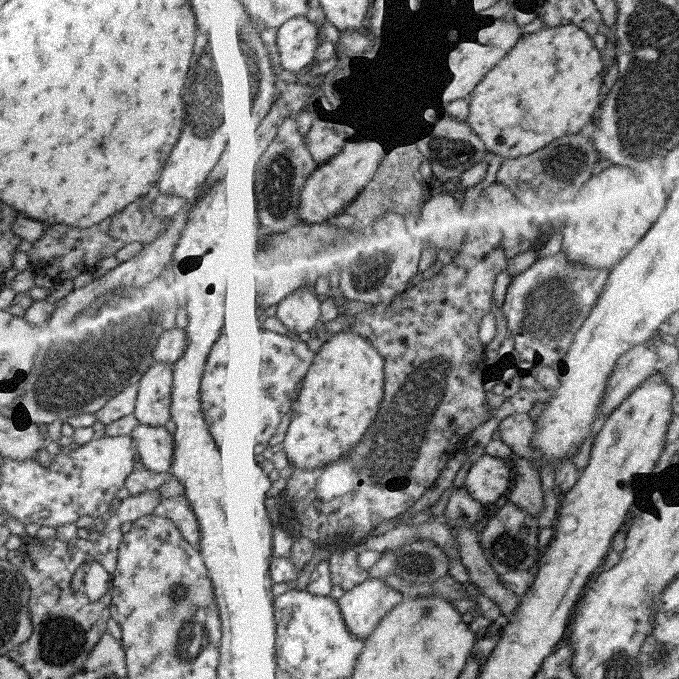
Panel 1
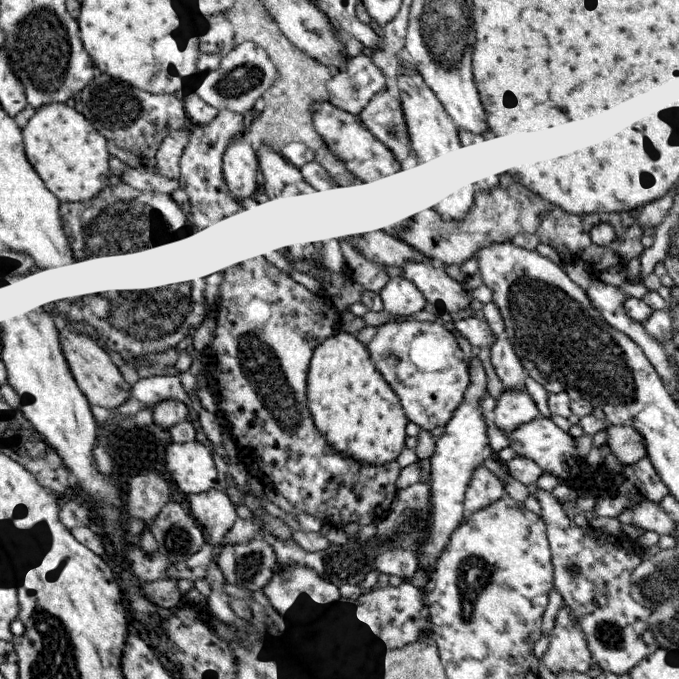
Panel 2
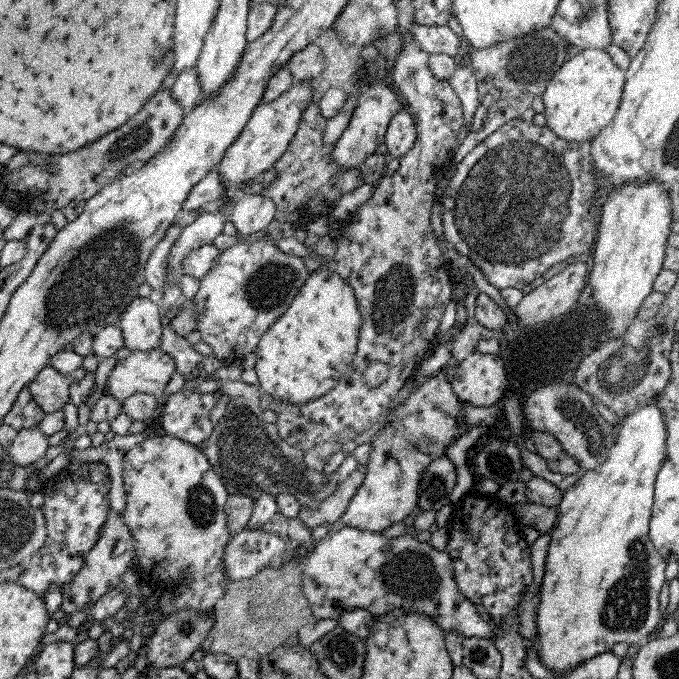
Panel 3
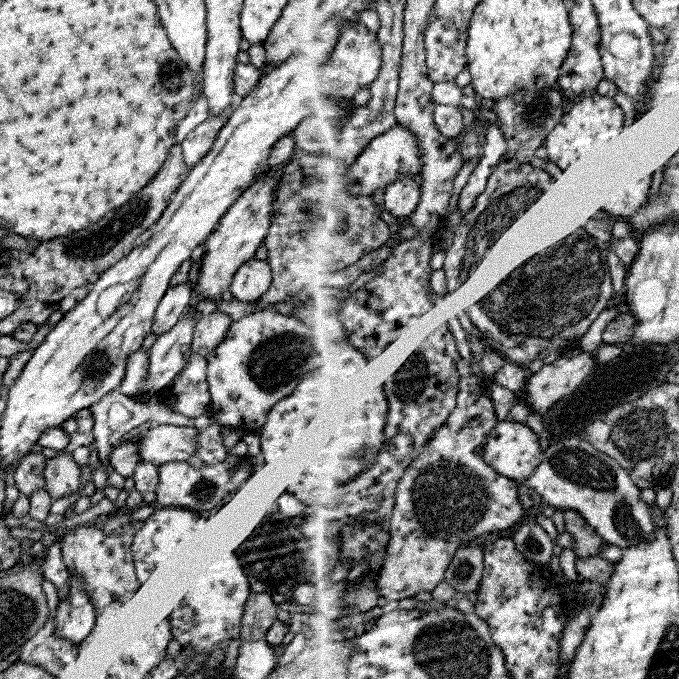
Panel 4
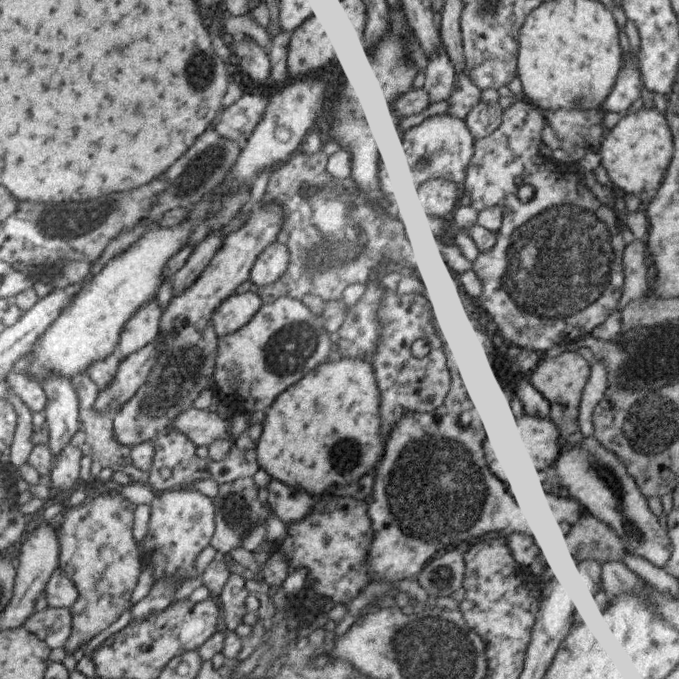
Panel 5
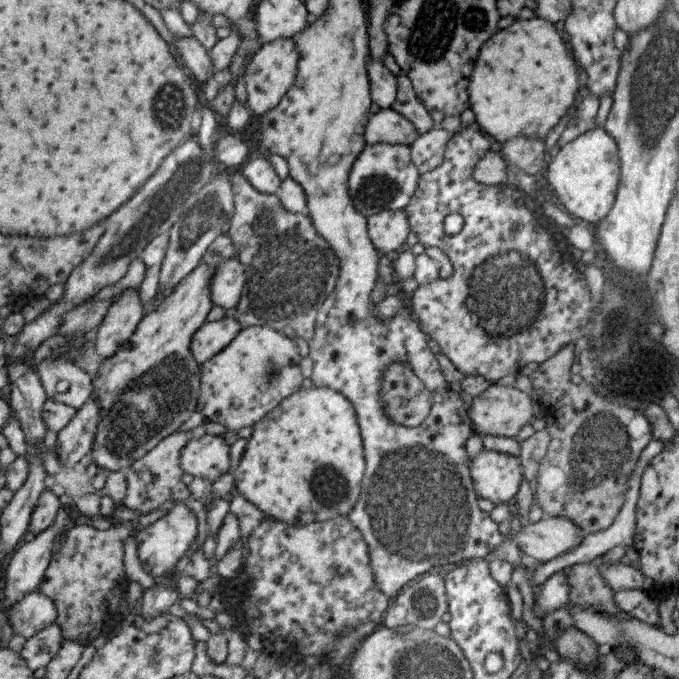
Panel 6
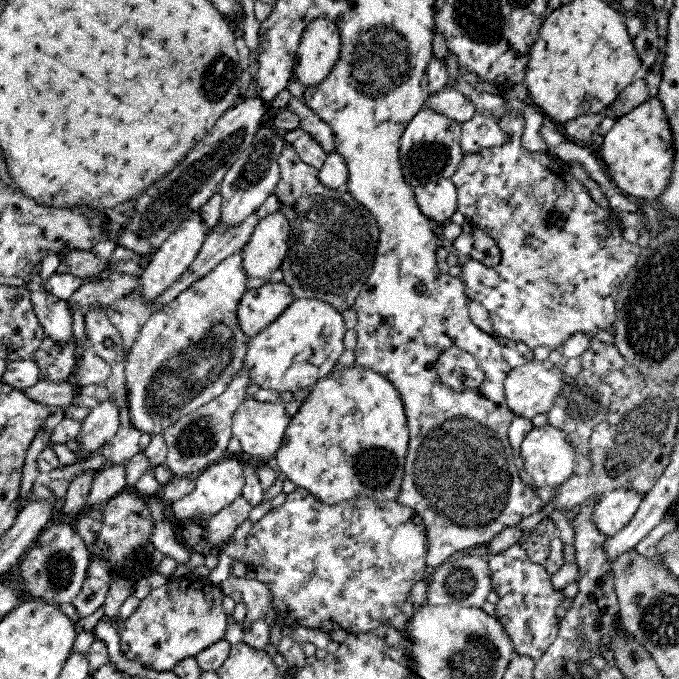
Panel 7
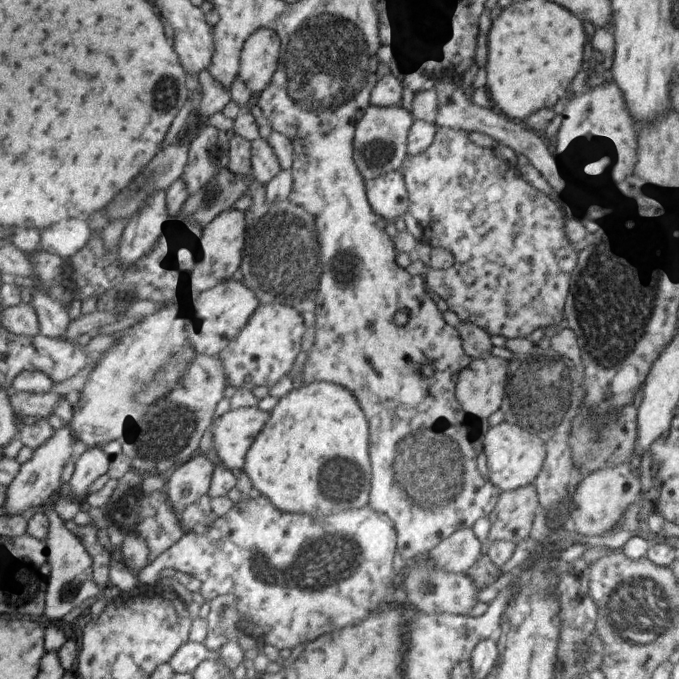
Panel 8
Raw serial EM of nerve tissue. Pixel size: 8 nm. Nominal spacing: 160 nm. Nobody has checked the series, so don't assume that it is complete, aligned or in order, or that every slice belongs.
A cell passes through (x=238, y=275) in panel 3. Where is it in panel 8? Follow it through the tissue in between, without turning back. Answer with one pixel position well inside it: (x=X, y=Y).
(x=267, y=347)

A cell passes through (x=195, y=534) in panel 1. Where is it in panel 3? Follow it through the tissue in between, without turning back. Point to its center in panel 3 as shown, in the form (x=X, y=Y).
(x=185, y=415)

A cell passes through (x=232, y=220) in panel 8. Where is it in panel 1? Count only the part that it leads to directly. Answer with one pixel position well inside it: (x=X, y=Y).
(x=300, y=312)

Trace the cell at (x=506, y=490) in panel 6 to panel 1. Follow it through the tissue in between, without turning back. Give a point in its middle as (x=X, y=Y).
(x=488, y=479)

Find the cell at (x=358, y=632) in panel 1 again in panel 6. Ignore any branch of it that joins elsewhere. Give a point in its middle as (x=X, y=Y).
(x=416, y=510)

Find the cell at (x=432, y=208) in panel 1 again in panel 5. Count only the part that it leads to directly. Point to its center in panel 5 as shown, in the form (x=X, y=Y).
(x=438, y=198)

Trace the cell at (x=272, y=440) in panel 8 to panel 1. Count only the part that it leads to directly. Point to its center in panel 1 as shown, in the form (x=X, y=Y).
(x=343, y=388)

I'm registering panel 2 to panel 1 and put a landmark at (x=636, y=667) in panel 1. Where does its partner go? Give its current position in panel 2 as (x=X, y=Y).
(x=41, y=630)

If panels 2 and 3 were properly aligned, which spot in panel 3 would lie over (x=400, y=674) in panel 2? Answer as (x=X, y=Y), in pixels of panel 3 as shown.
(x=275, y=607)

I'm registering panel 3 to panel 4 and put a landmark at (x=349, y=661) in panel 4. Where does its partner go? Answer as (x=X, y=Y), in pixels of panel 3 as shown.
(x=319, y=584)

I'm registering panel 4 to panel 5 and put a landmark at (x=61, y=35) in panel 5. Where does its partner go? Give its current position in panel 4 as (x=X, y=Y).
(x=40, y=67)

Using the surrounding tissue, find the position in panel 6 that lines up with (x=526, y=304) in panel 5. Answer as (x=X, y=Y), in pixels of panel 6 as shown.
(x=470, y=336)

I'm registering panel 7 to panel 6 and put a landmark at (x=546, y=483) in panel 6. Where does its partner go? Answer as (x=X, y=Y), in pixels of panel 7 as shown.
(x=585, y=459)

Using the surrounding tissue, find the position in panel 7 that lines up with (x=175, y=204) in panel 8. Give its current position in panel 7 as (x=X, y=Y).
(x=225, y=195)

